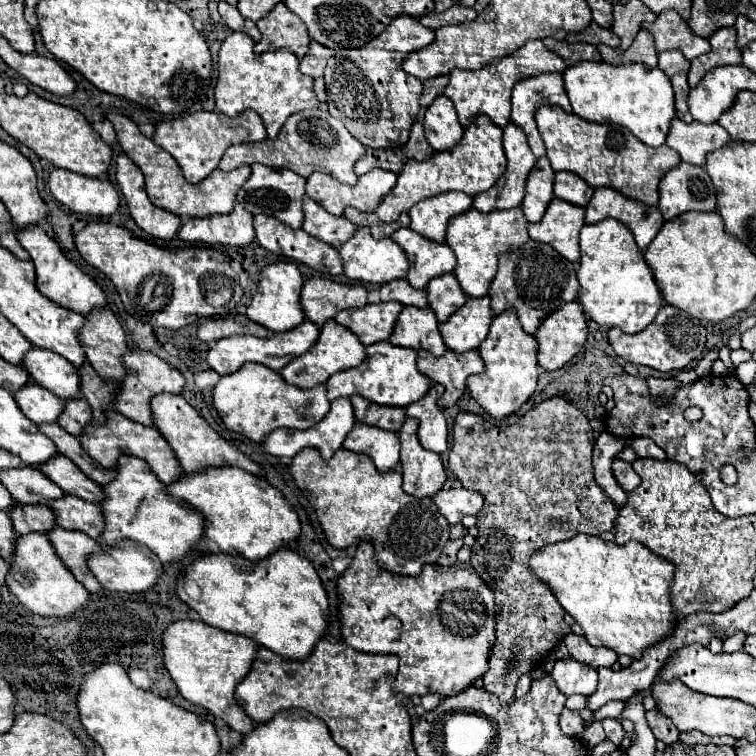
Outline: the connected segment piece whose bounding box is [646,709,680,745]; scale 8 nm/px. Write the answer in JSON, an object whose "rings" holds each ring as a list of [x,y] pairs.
{"rings":[[[656,709],[654,711],[646,711],[646,721],[654,733],[654,737],[666,745],[676,743],[678,741],[678,729],[674,727],[674,723],[670,719],[666,719],[664,715],[660,715]]]}

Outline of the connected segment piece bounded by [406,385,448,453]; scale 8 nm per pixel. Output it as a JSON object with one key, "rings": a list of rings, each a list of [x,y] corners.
{"rings":[[[432,385],[422,399],[406,407],[406,415],[416,417],[420,421],[418,427],[420,445],[434,453],[446,451],[446,437],[448,437],[446,417],[438,407],[438,399],[442,397],[442,391],[444,391],[442,385]]]}

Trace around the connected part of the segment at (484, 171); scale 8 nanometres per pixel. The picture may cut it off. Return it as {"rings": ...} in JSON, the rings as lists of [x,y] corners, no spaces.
{"rings":[[[480,115],[462,135],[460,143],[448,151],[434,153],[428,161],[406,161],[404,169],[398,175],[394,189],[382,199],[376,209],[376,215],[386,221],[394,223],[402,211],[408,211],[412,205],[426,197],[434,197],[446,191],[464,191],[466,195],[474,197],[476,193],[488,191],[496,179],[506,169],[506,155],[502,147],[502,129],[494,125],[486,115]]]}

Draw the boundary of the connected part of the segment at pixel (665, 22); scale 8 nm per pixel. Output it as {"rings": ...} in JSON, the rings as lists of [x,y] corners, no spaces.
{"rings":[[[674,9],[662,11],[654,23],[642,23],[642,27],[654,35],[658,53],[678,49],[686,55],[686,59],[696,59],[698,55],[710,51],[708,39],[694,35]]]}

